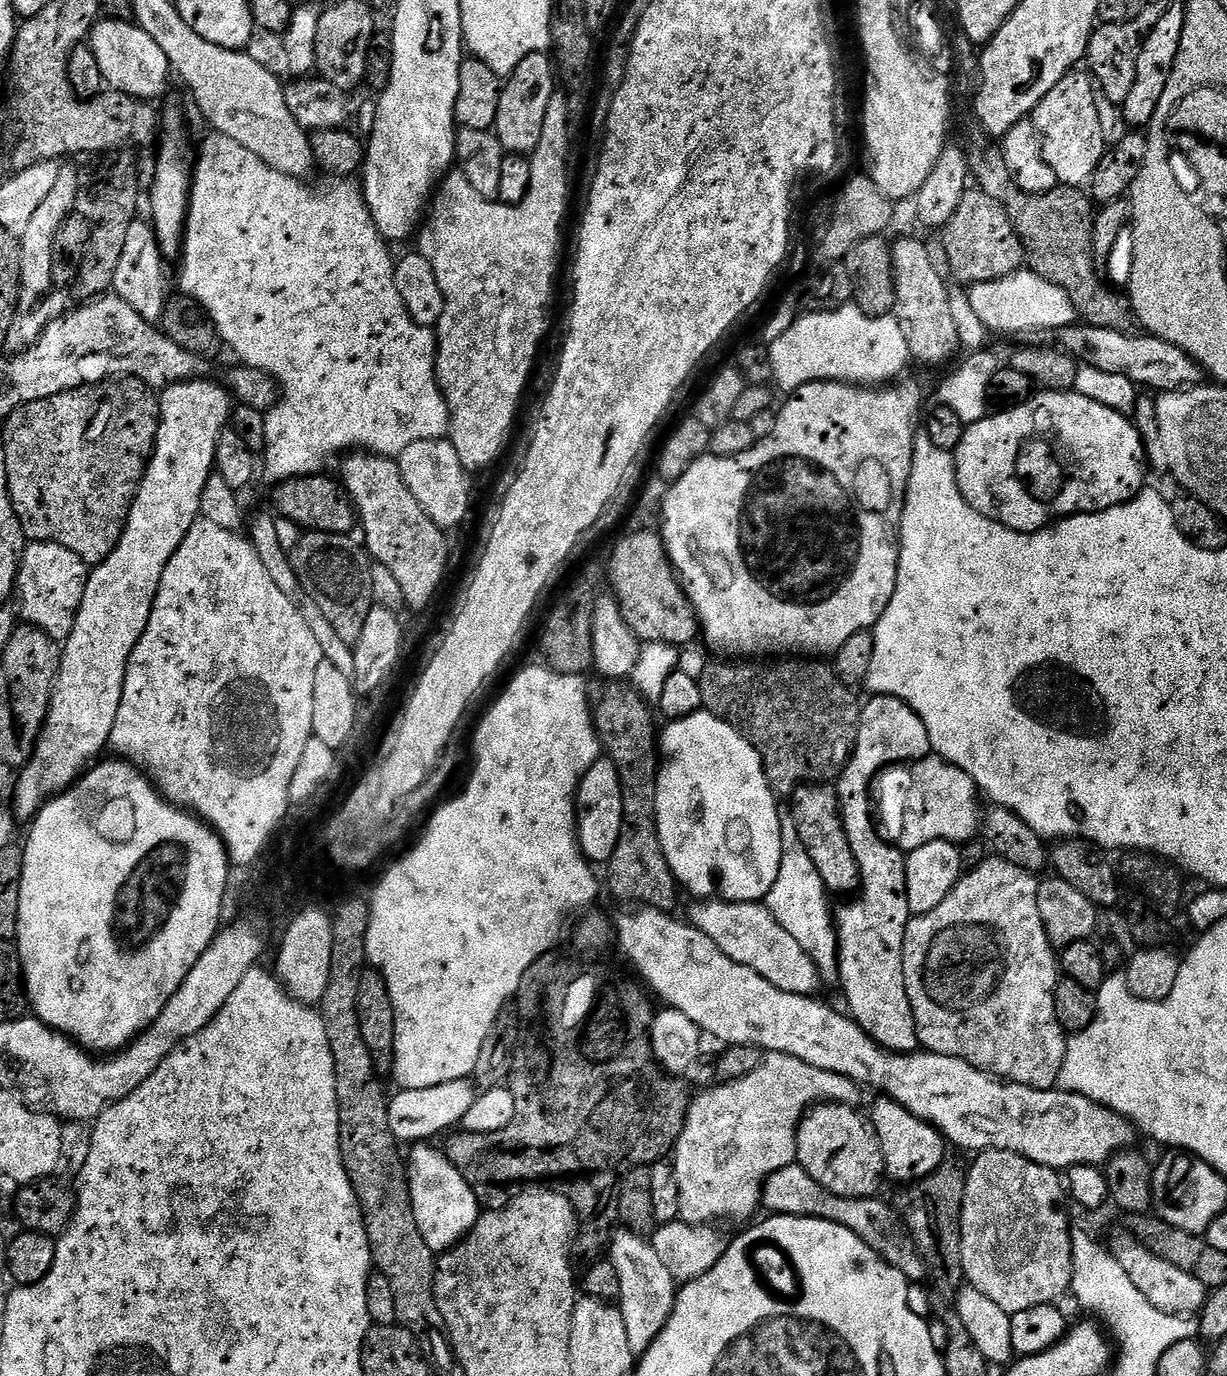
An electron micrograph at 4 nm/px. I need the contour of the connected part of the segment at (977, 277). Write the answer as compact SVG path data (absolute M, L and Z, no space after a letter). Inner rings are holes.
M982 191L965 192L958 202L958 208L954 210L954 218L950 218L950 222L944 225L942 235L944 235L944 256L948 259L948 268L964 283L964 286L1001 280L1025 267L1024 247L1006 210L1001 204L996 204L994 198L990 198Z

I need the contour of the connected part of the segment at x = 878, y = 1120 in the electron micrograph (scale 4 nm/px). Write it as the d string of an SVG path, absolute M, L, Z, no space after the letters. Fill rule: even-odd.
M884 1094L876 1099L880 1100L873 1102L870 1119L878 1134L887 1179L897 1180L898 1183L908 1186L938 1170L946 1160L944 1135L935 1126L913 1114L892 1097Z

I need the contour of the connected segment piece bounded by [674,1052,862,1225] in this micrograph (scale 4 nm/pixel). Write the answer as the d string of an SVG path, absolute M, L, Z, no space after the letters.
M769 1052L752 1073L728 1083L717 1083L709 1092L691 1097L688 1113L676 1140L674 1167L678 1178L680 1216L694 1225L716 1222L723 1216L752 1216L762 1204L764 1179L797 1163L796 1131L800 1119L813 1104L839 1102L859 1105L861 1085L850 1076L810 1066L790 1054Z

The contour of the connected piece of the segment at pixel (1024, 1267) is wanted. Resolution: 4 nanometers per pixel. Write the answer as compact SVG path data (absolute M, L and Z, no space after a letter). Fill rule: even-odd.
M985 1150L973 1160L976 1161L972 1169L968 1168L966 1172L964 1204L960 1214L965 1281L1009 1314L1059 1301L1059 1296L1072 1286L1072 1228L1060 1205L1060 1199L1066 1196L1061 1173L1016 1152Z

